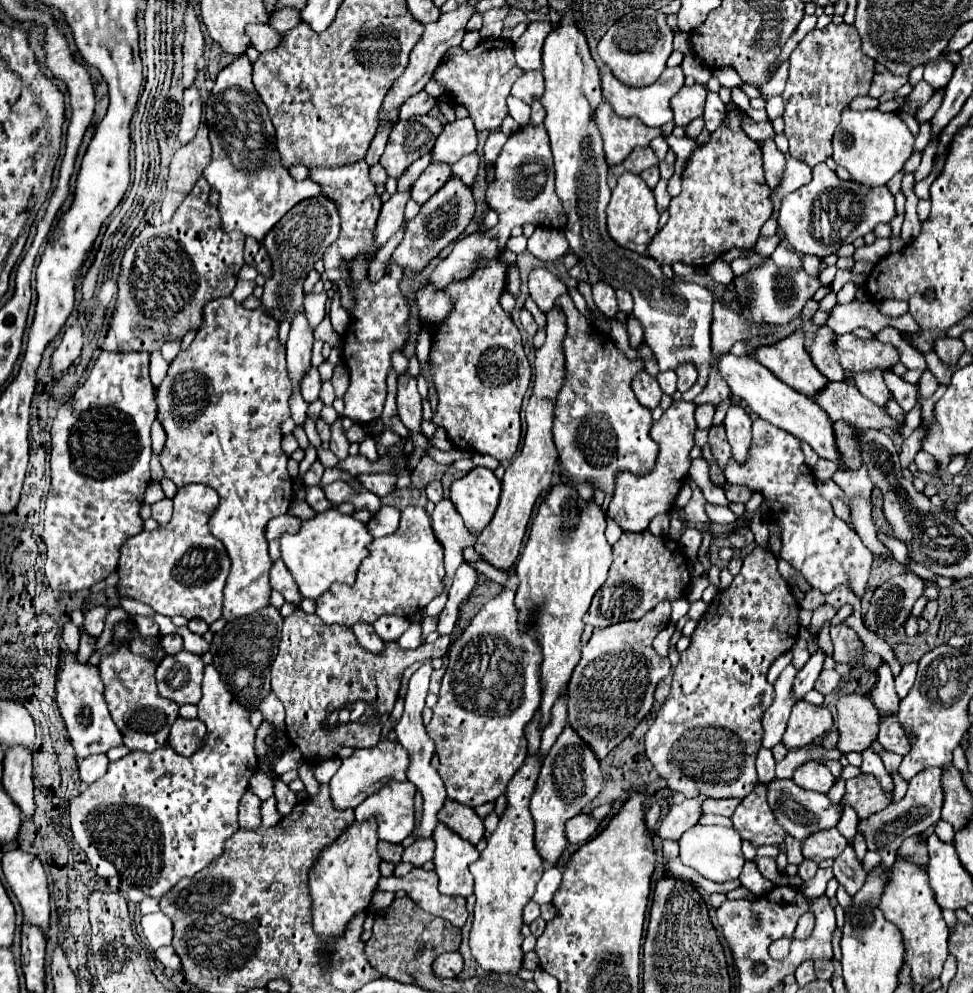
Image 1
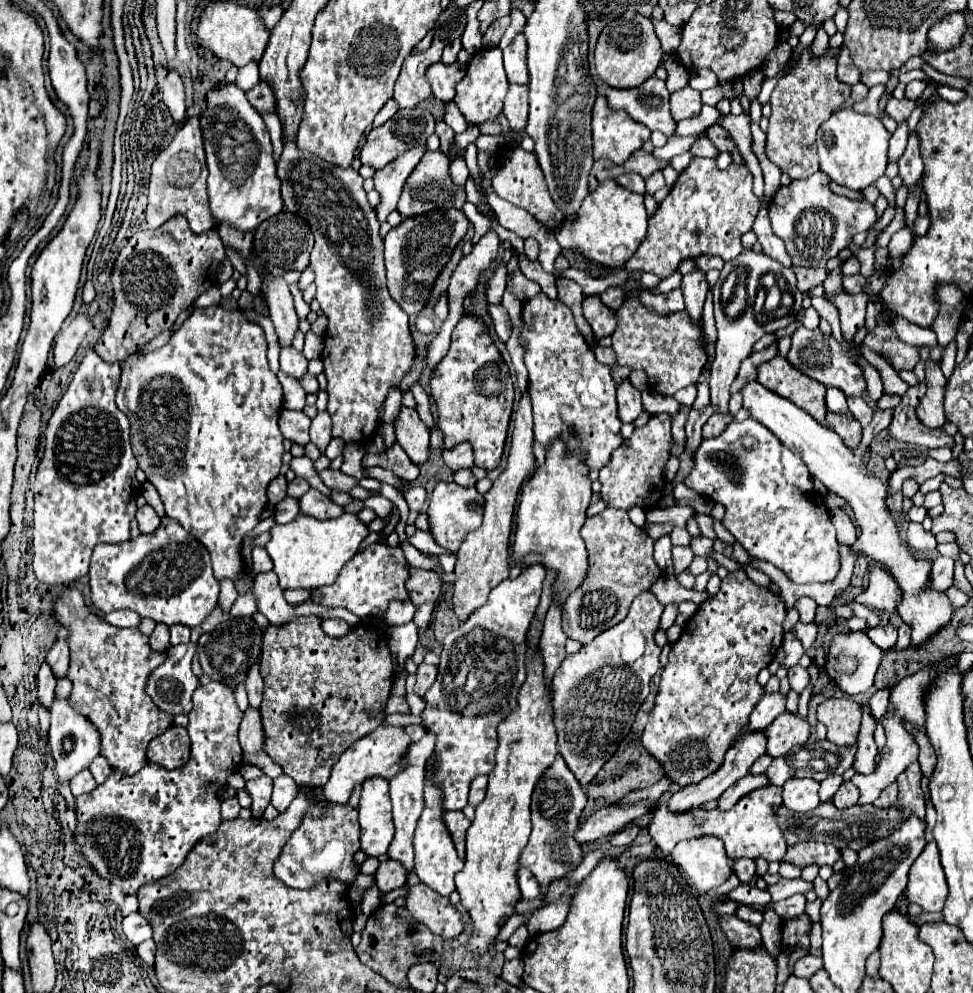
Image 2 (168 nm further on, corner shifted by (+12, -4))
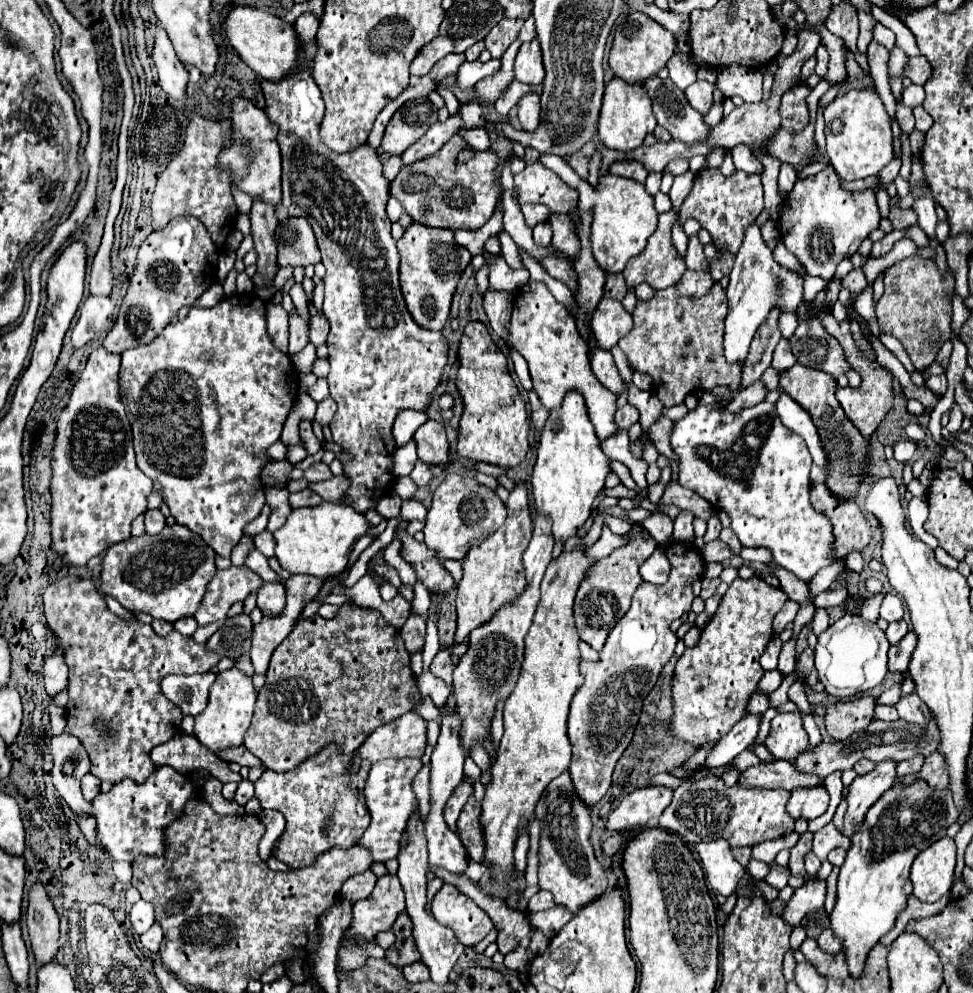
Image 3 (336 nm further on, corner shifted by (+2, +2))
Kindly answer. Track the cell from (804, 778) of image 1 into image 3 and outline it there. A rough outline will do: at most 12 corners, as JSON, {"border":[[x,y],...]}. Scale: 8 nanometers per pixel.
{"border":[[824,786],[794,788],[788,812],[814,820],[828,808]]}

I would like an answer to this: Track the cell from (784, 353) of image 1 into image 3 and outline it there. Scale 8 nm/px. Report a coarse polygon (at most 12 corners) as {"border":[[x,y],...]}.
{"border":[[802,364],[780,390],[812,416],[830,450],[826,486],[858,494],[866,438],[838,404],[836,380]]}

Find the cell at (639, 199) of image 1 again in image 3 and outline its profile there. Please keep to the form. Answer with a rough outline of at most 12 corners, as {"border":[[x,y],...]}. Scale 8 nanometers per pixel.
{"border":[[540,154],[590,212],[590,248],[622,272],[646,248],[658,212],[644,184],[606,174],[596,186]]}

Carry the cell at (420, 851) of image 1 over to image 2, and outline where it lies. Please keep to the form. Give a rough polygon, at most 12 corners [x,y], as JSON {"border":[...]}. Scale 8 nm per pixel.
{"border":[[382,862],[374,878],[380,894],[406,884],[404,868]]}

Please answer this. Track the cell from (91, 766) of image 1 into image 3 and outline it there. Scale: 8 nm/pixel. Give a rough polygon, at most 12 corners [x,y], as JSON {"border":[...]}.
{"border":[[94,774],[82,778],[82,794],[88,802],[100,792],[102,780]]}

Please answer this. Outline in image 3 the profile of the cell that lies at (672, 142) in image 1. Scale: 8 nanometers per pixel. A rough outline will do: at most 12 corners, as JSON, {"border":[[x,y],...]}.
{"border":[[606,84],[598,138],[630,152],[654,132],[640,84]]}

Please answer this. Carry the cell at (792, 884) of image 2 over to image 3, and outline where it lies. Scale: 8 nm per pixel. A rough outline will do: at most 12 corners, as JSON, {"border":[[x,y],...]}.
{"border":[[772,864],[770,874],[764,878],[774,888],[788,885],[788,867]]}

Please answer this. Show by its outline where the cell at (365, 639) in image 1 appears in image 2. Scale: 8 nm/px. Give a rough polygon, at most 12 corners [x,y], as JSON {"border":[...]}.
{"border":[[322,620],[322,630],[328,636],[350,632],[344,620]]}

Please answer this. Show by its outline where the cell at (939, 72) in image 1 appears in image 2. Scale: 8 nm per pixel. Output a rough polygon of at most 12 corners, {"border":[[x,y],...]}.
{"border":[[912,80],[906,86],[904,96],[918,100],[924,90],[924,80]]}

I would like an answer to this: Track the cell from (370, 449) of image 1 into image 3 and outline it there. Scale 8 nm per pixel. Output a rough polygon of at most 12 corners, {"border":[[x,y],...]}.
{"border":[[422,464],[414,466],[410,478],[418,488],[426,488],[432,474],[428,466]]}

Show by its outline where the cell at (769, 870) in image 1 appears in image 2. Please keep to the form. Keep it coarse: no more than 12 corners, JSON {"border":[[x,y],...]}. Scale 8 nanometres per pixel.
{"border":[[750,858],[734,860],[732,870],[740,882],[748,882],[756,872]]}

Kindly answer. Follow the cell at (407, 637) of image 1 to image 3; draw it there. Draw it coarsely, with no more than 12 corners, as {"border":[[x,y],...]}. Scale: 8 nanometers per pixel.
{"border":[[420,582],[414,586],[414,614],[426,616],[430,592]]}

